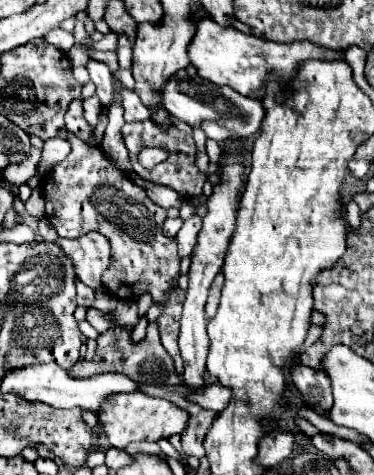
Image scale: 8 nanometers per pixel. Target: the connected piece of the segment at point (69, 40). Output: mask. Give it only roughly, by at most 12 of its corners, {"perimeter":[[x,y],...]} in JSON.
{"perimeter":[[51,30],[43,39],[67,53],[74,45],[73,33]]}

